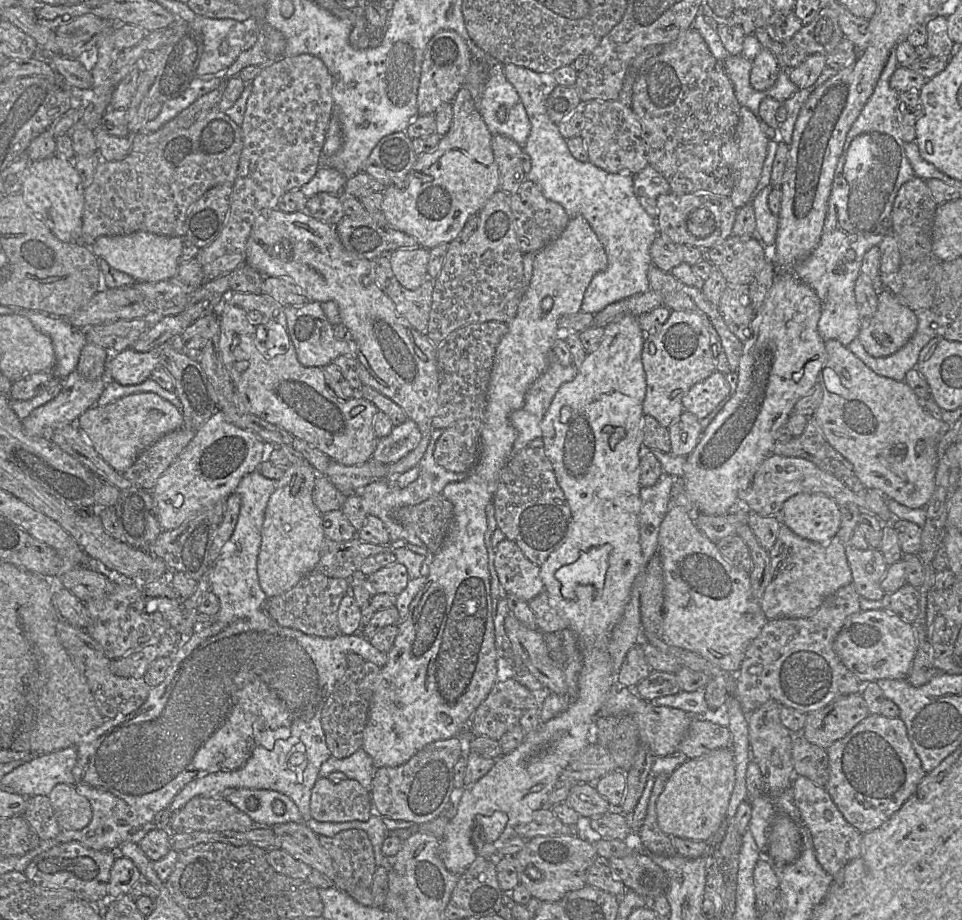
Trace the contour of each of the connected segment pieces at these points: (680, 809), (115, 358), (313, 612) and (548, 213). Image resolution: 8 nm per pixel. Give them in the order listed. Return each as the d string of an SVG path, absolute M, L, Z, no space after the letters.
M731 747L713 750L685 761L671 773L656 802L660 829L670 837L706 841L726 819L735 784L735 760Z
M128 348L111 353L106 364L106 377L123 386L136 385L148 379L158 366L160 366L159 349L137 352Z
M313 571L293 588L266 601L269 616L280 626L295 629L308 635L334 638L341 635L338 609L342 598L350 592L350 580L328 577Z
M525 179L510 196L510 207L514 216L517 242L522 254L537 253L556 240L567 227L570 216L562 205L547 199L540 187Z

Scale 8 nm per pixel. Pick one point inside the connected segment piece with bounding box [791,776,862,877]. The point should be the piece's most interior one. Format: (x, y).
(836, 842)

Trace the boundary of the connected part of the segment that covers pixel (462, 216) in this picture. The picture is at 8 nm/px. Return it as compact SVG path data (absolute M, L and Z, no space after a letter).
M461 87L452 105L451 126L437 147L418 155L403 186L390 185L383 192L381 211L389 225L414 237L420 247L428 250L455 240L467 220L500 189L499 169L491 147L493 135L470 91Z

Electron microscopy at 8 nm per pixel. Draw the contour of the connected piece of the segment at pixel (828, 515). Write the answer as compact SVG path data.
M799 493L790 497L777 516L801 538L820 544L836 536L841 523L839 505L821 493Z

